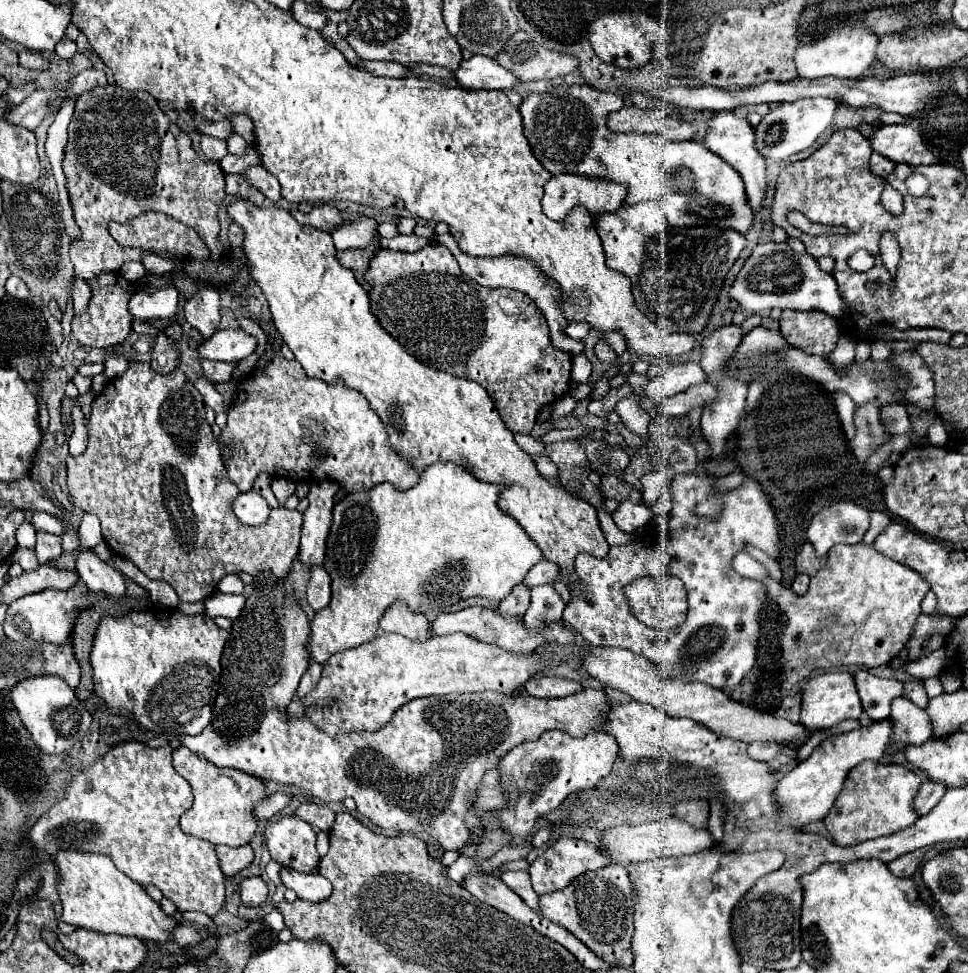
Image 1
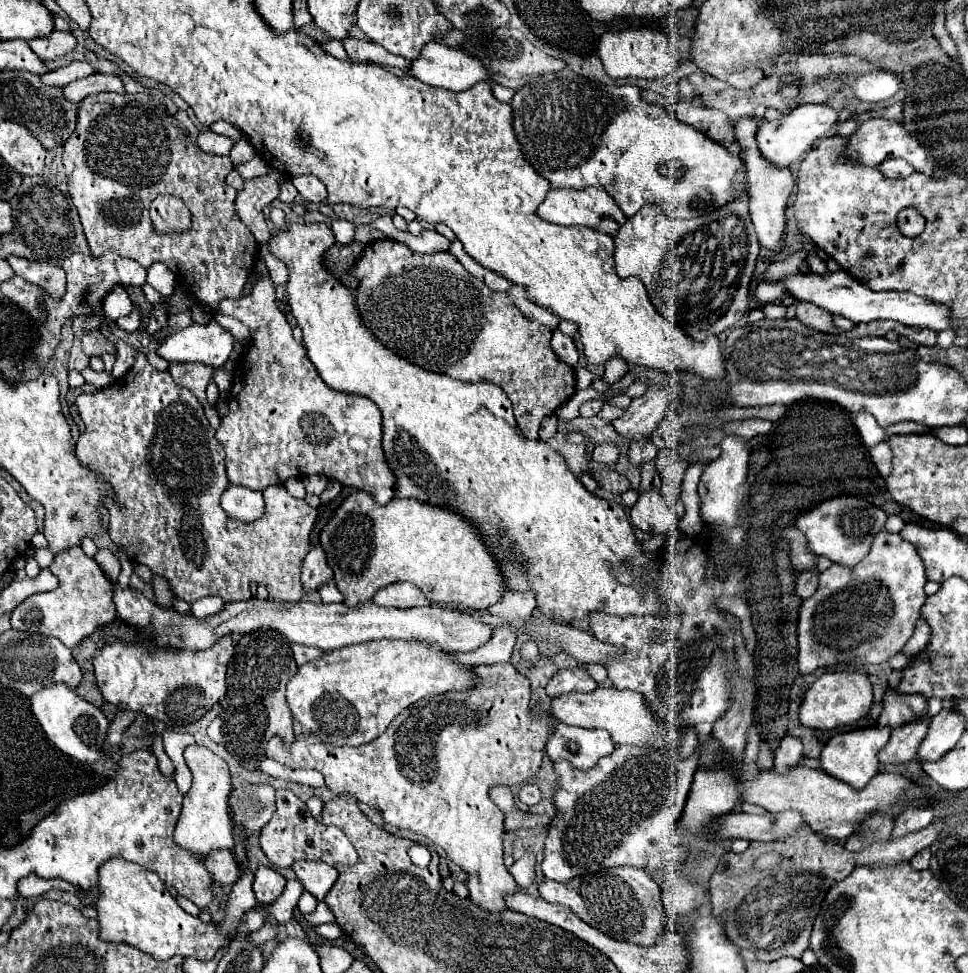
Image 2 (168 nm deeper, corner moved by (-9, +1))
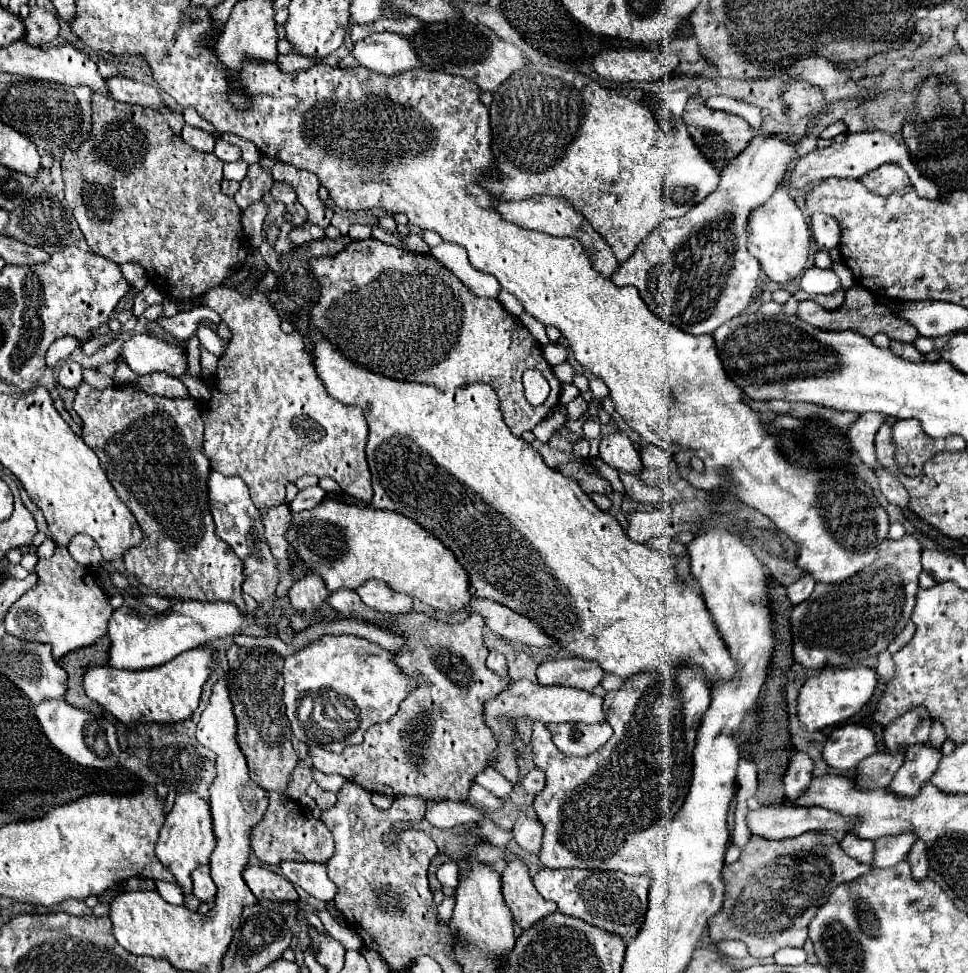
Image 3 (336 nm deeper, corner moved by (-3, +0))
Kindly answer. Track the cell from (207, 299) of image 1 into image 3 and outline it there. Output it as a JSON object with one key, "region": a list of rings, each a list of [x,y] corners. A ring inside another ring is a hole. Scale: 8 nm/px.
{"region":[[[92,94],[90,138],[78,150],[62,156],[64,192],[74,218],[92,248],[116,264],[138,262],[152,284],[164,288],[176,300],[202,296],[206,290],[222,286],[226,278],[248,256],[250,242],[242,230],[242,210],[232,196],[222,194],[222,160],[214,154],[192,150],[176,136],[163,115],[144,106],[126,106],[110,96]]]}

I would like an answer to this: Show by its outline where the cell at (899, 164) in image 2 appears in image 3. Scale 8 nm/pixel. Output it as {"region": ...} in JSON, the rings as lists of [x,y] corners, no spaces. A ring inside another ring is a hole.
{"region":[[[882,164],[876,170],[870,170],[860,178],[860,182],[874,194],[888,196],[894,190],[910,186],[906,172],[898,164]]]}

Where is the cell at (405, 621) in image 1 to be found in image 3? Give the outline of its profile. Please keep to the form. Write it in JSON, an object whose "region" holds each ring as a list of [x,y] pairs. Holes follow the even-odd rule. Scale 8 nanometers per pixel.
{"region":[[[368,580],[356,590],[362,598],[362,602],[378,612],[388,612],[388,614],[408,614],[412,612],[412,600],[414,596],[394,592],[390,586],[386,586],[380,580]]]}

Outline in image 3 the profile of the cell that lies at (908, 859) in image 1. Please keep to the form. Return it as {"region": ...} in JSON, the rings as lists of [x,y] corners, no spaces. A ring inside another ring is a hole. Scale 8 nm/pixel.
{"region":[[[916,840],[912,850],[908,852],[908,862],[912,866],[912,876],[914,878],[924,878],[928,872],[928,858],[926,858],[926,844],[922,840]]]}

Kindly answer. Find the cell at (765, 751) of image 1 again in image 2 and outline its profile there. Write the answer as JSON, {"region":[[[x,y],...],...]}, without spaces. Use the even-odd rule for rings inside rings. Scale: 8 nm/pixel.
{"region":[[[784,737],[774,751],[774,771],[776,773],[786,773],[790,767],[798,765],[804,757],[804,747],[802,741],[796,737]]]}

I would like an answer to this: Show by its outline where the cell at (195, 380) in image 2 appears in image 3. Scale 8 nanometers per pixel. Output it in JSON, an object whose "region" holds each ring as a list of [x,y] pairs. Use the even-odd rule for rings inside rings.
{"region":[[[162,372],[140,376],[136,380],[136,384],[148,394],[158,394],[158,396],[166,396],[166,398],[188,398],[190,396],[188,388],[182,380],[178,380],[170,374],[162,374]]]}

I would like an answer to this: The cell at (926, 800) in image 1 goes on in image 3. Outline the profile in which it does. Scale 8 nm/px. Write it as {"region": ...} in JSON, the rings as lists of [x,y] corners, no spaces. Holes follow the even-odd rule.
{"region":[[[910,832],[898,834],[898,836],[878,838],[878,840],[874,842],[874,846],[876,846],[874,866],[878,866],[878,868],[888,868],[888,866],[894,866],[894,864],[902,862],[916,840],[918,840],[918,838],[914,838],[914,834],[910,834]]]}

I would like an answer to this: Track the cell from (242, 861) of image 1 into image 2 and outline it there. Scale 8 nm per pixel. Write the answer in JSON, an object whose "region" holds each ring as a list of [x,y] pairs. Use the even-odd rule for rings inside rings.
{"region":[[[222,849],[222,851],[216,851],[216,853],[210,853],[204,861],[206,865],[206,871],[210,873],[212,881],[216,885],[232,885],[236,881],[236,859],[230,855],[228,849]]]}

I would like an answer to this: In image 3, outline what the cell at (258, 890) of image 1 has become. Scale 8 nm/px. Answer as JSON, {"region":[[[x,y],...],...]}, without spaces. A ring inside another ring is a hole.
{"region":[[[252,866],[244,870],[244,880],[248,888],[254,892],[258,900],[270,900],[270,902],[284,902],[284,900],[296,900],[298,894],[294,886],[268,870],[266,866]]]}

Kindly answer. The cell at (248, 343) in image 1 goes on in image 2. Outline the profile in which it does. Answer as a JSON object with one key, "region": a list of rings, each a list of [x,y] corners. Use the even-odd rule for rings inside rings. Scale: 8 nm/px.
{"region":[[[212,319],[208,325],[192,323],[178,329],[158,345],[156,353],[166,361],[222,367],[234,347],[234,341],[236,339]]]}

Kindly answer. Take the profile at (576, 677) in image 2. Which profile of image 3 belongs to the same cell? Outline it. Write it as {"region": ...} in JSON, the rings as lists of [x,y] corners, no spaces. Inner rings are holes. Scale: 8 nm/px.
{"region":[[[568,656],[562,660],[546,660],[538,666],[538,684],[542,686],[572,686],[592,692],[602,680],[602,668],[598,662]]]}

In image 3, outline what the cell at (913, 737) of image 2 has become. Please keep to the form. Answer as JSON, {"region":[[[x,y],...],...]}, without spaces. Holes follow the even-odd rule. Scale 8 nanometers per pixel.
{"region":[[[898,750],[896,754],[890,752],[874,752],[872,756],[864,758],[862,764],[858,764],[858,784],[860,786],[888,786],[894,778],[896,770],[904,762],[904,750]]]}

